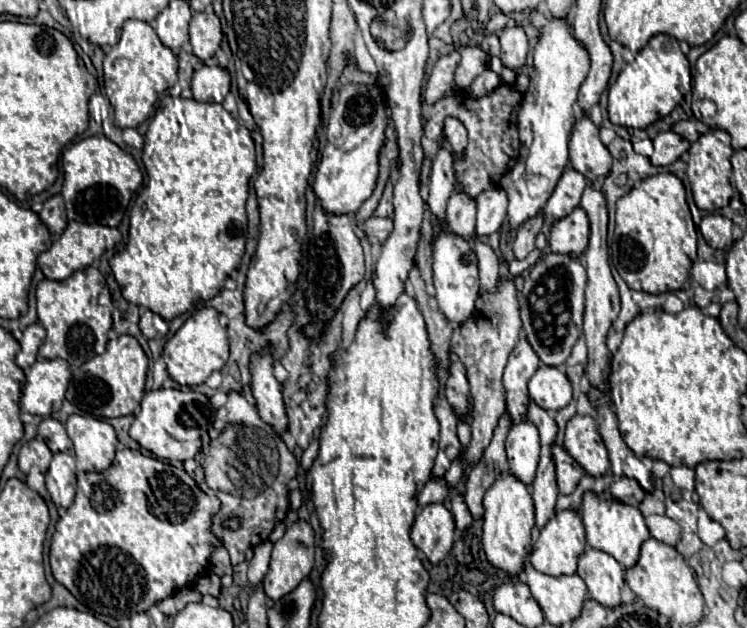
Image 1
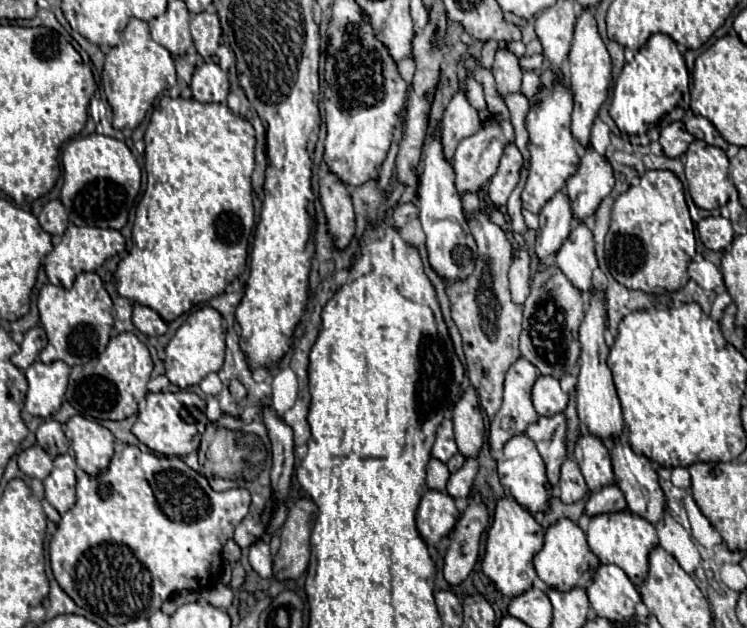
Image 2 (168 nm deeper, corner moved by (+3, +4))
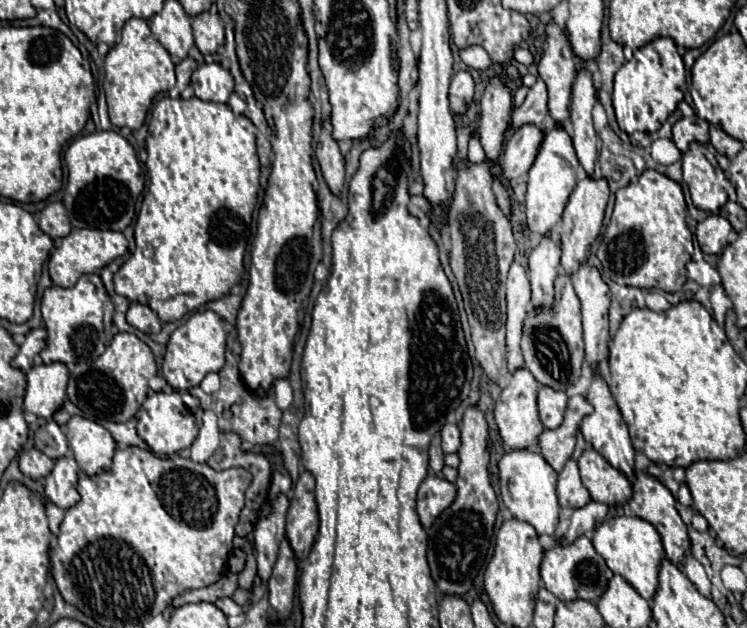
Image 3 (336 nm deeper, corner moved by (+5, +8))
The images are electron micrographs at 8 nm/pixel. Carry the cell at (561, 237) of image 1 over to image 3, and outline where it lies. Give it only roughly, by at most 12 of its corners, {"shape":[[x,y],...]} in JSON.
{"shape":[[588,262],[572,274],[586,358],[608,356],[610,290]]}

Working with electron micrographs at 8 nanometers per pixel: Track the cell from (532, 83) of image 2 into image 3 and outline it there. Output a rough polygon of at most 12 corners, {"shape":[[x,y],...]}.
{"shape":[[538,78],[524,104],[514,110],[510,128],[554,121],[546,106],[546,84]]}

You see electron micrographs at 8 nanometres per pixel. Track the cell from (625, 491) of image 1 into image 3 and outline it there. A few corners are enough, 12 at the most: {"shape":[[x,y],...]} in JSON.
{"shape":[[588,502],[576,508],[564,544],[592,532],[604,522],[610,506]]}

